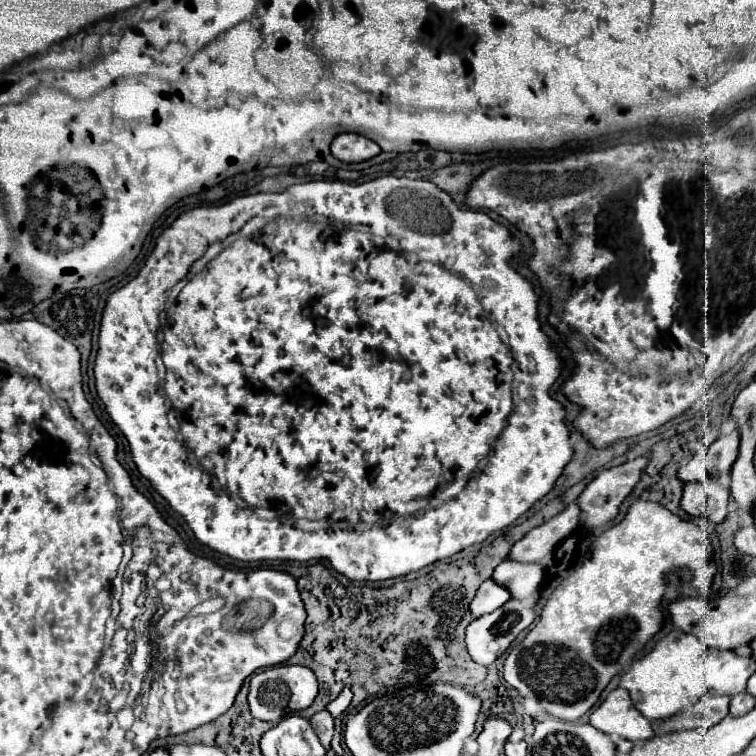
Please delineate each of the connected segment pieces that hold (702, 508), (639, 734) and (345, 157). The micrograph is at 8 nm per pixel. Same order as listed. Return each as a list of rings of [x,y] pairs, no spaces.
[[[708,474],[708,478],[684,484],[682,508],[692,516],[708,518],[712,524],[720,524],[726,518],[728,500],[730,490],[724,488],[716,476]]]
[[[616,688],[606,696],[606,700],[590,714],[590,724],[604,734],[616,734],[630,742],[654,736],[650,720],[634,708],[630,694],[624,688]]]
[[[338,134],[332,142],[332,156],[342,162],[364,162],[380,154],[380,146],[360,134]]]

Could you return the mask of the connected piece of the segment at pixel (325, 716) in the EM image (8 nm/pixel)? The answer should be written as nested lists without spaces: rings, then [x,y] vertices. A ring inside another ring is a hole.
[[[322,710],[322,712],[318,712],[318,714],[314,714],[310,718],[310,724],[312,724],[314,732],[318,734],[322,746],[328,750],[330,742],[332,742],[332,734],[334,734],[334,720],[332,720],[332,716],[326,710]]]

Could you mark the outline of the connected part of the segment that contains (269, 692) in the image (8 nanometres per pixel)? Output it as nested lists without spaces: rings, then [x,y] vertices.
[[[274,666],[274,668],[268,668],[268,670],[252,676],[248,704],[250,704],[250,712],[254,718],[280,722],[290,712],[308,708],[314,702],[316,694],[318,694],[318,682],[310,668],[306,668],[306,666]]]

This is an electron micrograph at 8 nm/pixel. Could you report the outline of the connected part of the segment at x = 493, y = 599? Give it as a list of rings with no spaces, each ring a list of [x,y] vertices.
[[[486,580],[486,582],[478,588],[474,600],[470,602],[470,614],[472,614],[472,618],[476,620],[476,618],[480,618],[480,616],[484,616],[484,614],[490,614],[492,610],[500,608],[500,606],[502,606],[504,602],[508,602],[508,600],[510,600],[510,596],[508,596],[508,592],[506,592],[502,586]]]

